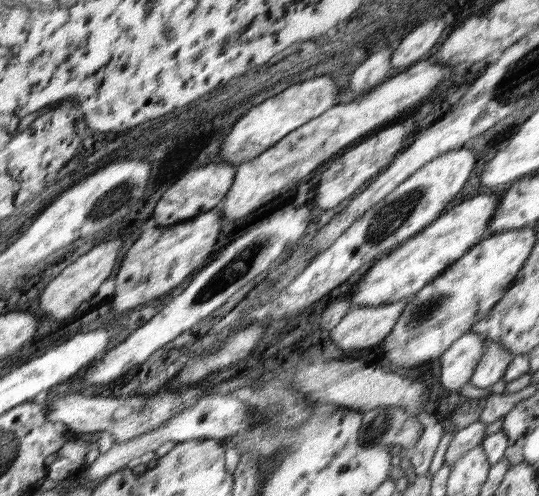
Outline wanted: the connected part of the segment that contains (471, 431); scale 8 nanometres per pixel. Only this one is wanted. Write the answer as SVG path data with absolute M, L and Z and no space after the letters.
M479 420L473 421L471 425L457 430L456 435L446 448L444 463L452 467L461 457L464 457L473 447L479 445L486 433L486 424Z

